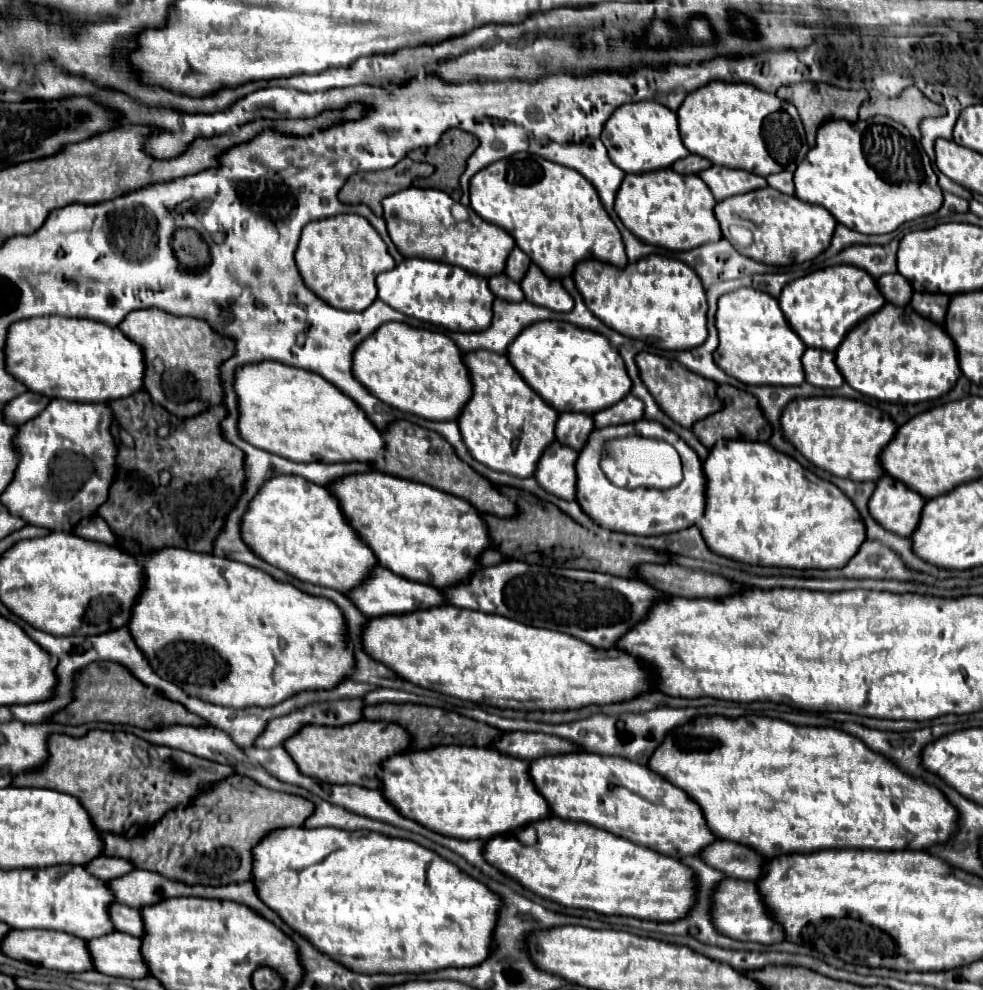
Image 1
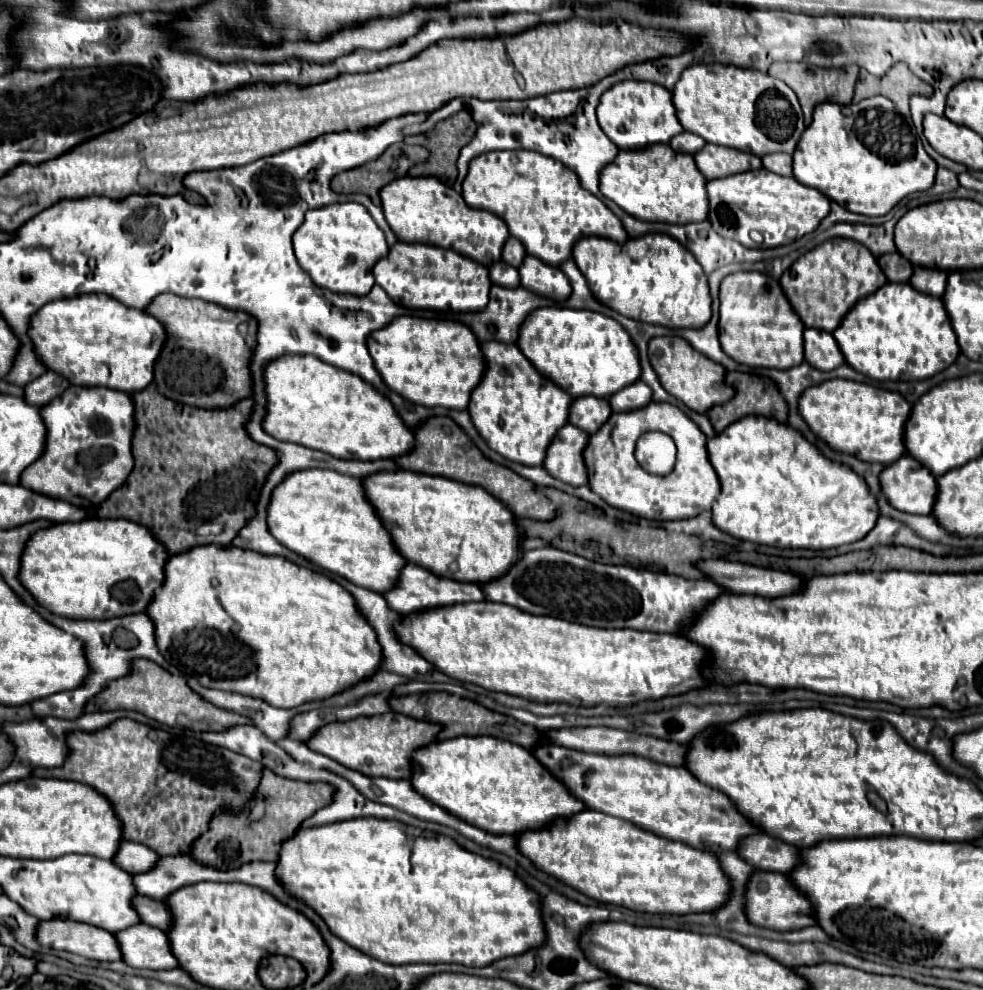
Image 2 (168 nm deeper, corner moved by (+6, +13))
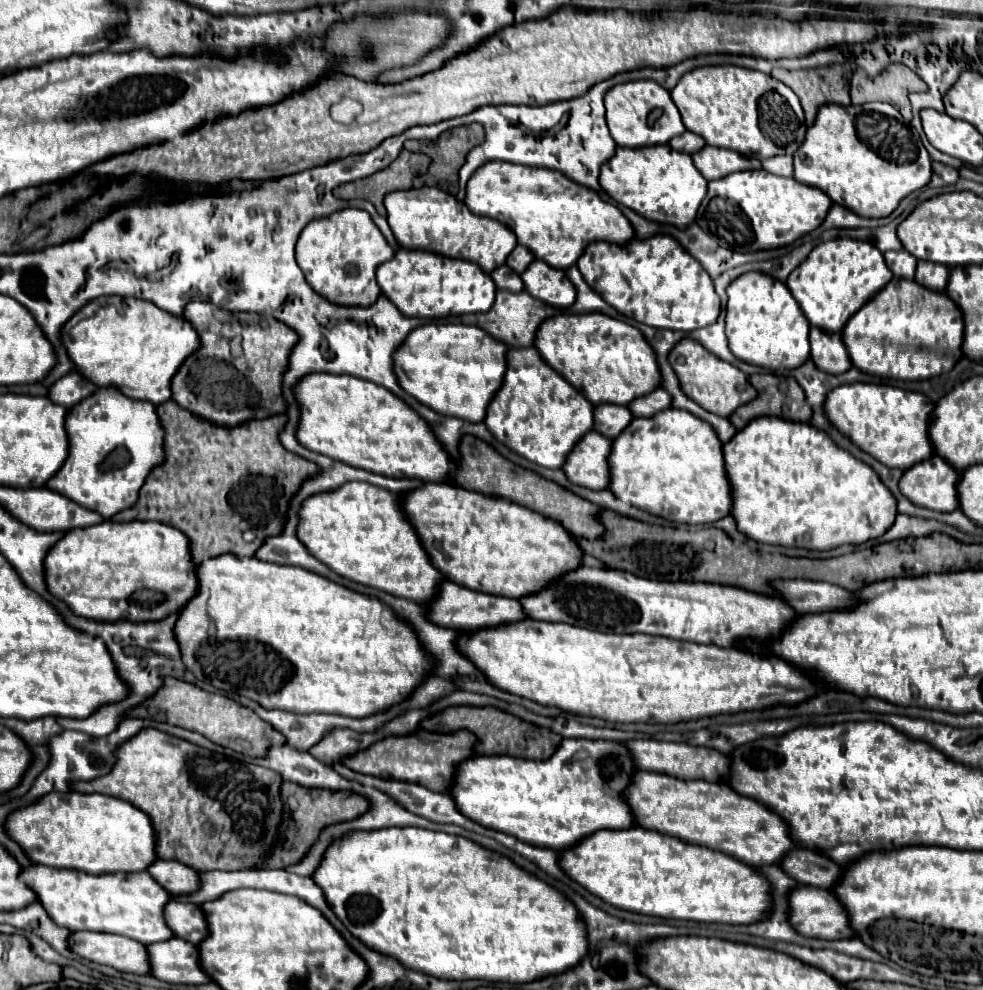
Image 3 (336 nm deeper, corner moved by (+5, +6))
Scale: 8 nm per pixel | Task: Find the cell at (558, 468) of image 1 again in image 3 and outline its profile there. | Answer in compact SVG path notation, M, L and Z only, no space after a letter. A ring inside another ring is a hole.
M589 432L587 436L583 436L563 466L569 480L591 490L605 490L611 480L611 444L613 442L599 432Z

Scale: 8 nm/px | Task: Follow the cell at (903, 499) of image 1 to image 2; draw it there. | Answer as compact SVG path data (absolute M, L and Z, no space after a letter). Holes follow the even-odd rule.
M902 455L880 473L884 497L894 509L906 513L932 513L936 497L934 481L934 475L908 455Z

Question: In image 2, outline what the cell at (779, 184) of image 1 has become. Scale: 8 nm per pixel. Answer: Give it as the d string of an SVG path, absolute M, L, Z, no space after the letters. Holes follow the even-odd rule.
M772 153L762 157L762 165L782 177L792 177L792 155L788 153Z

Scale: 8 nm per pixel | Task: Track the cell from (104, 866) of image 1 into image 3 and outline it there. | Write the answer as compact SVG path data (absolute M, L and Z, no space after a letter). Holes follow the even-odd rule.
M155 860L155 864L151 868L147 868L147 872L163 886L167 888L171 894L177 896L189 896L193 892L199 890L199 872L175 862L175 860Z

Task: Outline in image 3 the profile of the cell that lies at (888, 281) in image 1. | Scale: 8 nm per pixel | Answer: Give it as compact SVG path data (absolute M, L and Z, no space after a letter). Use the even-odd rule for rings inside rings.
M905 250L885 252L885 262L887 262L889 270L893 272L893 276L897 276L897 278L909 278L911 280L915 276L917 260L915 260L915 256L911 256Z

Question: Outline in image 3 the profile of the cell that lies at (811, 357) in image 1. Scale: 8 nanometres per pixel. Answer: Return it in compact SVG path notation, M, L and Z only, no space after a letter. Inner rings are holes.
M823 330L811 332L811 358L829 374L843 374L853 366L841 334L827 334Z

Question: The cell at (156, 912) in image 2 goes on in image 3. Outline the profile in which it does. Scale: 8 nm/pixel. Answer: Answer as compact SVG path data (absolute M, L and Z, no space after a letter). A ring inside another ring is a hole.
M171 900L165 912L165 920L177 938L187 940L191 944L203 942L203 936L207 936L207 918L203 916L199 904Z

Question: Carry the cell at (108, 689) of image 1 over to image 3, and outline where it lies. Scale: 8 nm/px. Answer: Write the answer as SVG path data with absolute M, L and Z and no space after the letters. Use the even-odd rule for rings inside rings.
M165 678L163 688L153 698L149 698L147 702L131 710L129 716L131 718L153 718L157 722L169 722L173 726L199 732L207 736L211 742L231 748L251 758L267 756L267 748L271 748L273 744L277 746L285 744L285 736L279 730L275 730L271 724L263 722L251 708L245 708L227 696L205 692L197 688L195 684L183 682L177 678Z

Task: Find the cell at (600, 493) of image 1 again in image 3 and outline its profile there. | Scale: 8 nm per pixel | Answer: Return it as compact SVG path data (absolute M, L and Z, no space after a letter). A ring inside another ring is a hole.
M669 408L651 418L635 418L613 440L609 462L609 490L645 512L685 524L709 524L731 512L733 496L725 472L723 444L705 420L687 410Z

